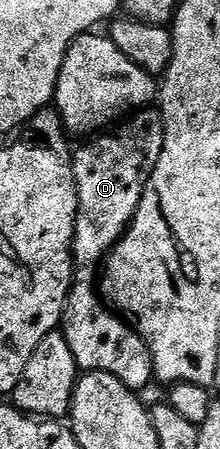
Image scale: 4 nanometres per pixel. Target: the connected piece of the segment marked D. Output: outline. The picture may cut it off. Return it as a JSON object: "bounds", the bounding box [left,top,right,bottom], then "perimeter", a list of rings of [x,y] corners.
{"bounds":[71,107,163,217],"perimeter":[[[144,107],[132,112],[129,120],[131,122],[120,129],[112,128],[102,135],[84,140],[87,142],[74,150],[71,166],[75,185],[79,189],[79,204],[83,206],[83,217],[127,217],[127,213],[135,213],[141,203],[143,189],[157,167],[157,159],[163,150],[163,115],[158,108]]]}

